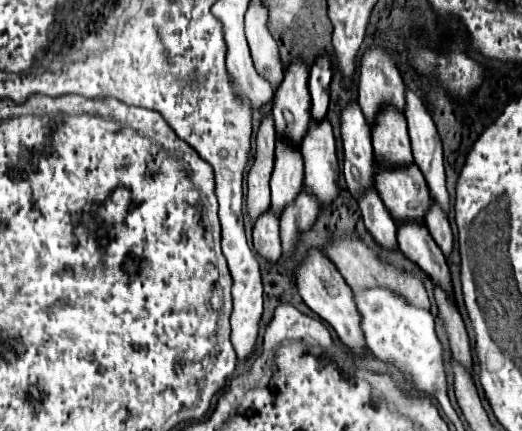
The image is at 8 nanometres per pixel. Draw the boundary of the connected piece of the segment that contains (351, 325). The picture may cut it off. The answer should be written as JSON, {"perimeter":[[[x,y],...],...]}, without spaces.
{"perimeter":[[[310,250],[308,256],[304,258],[304,262],[300,264],[298,272],[296,272],[296,280],[298,280],[300,296],[308,304],[308,308],[314,310],[320,318],[324,318],[334,328],[338,338],[348,346],[348,350],[352,354],[364,358],[368,352],[368,346],[366,346],[366,340],[362,338],[360,312],[354,304],[354,294],[352,294],[350,286],[346,284],[342,274],[336,270],[336,266],[322,252]]]}

